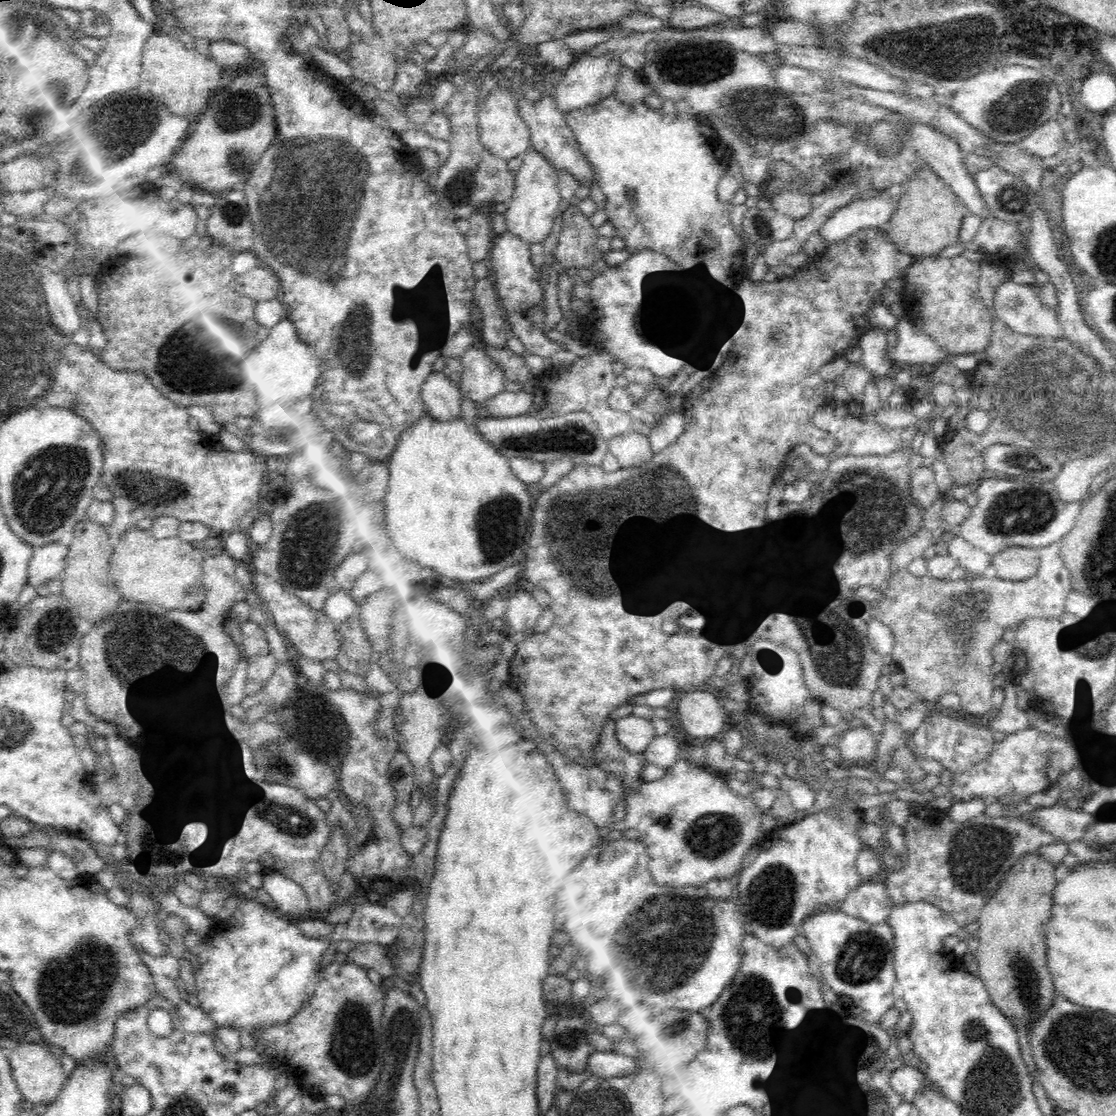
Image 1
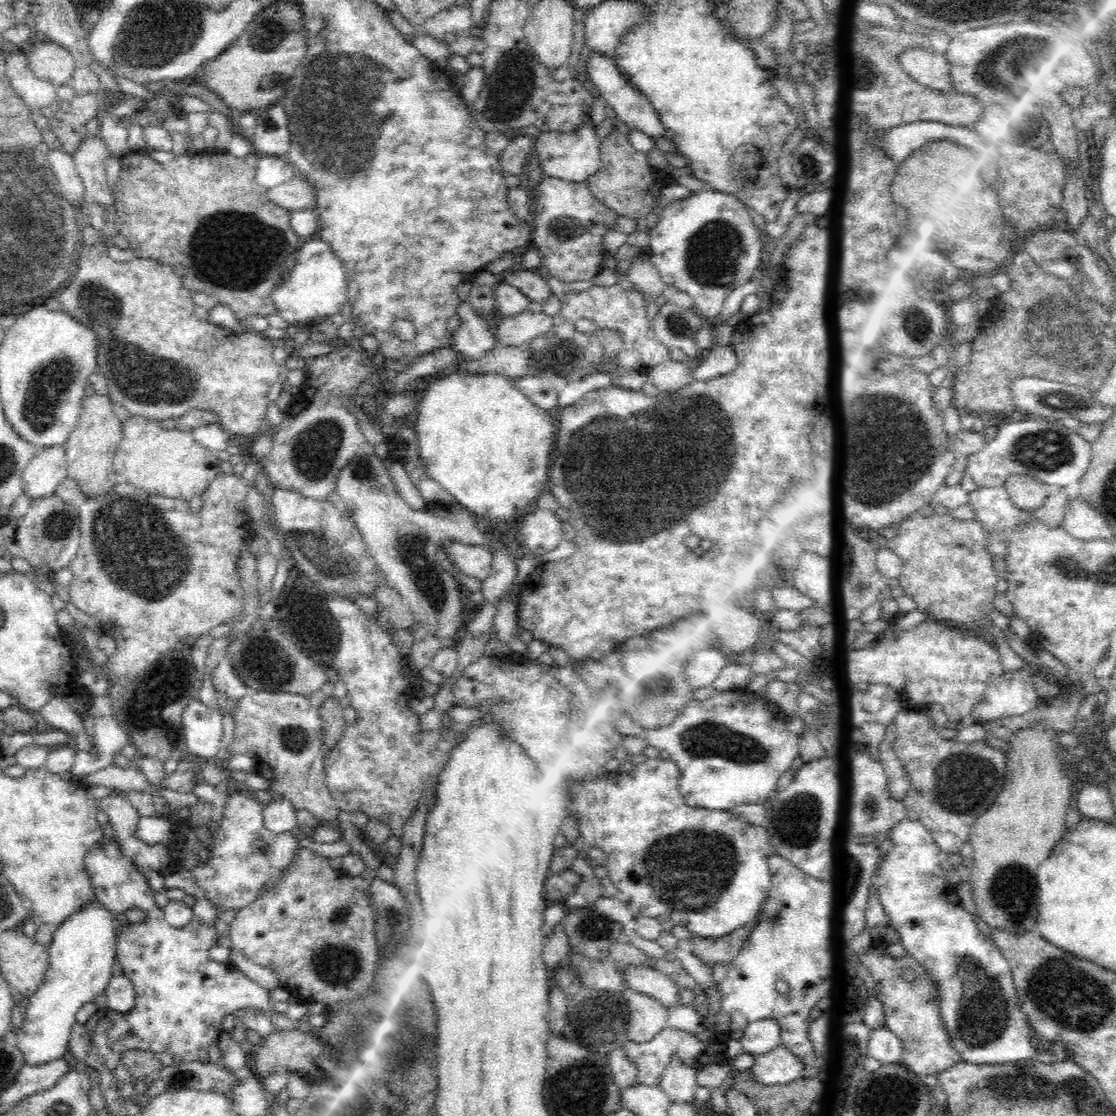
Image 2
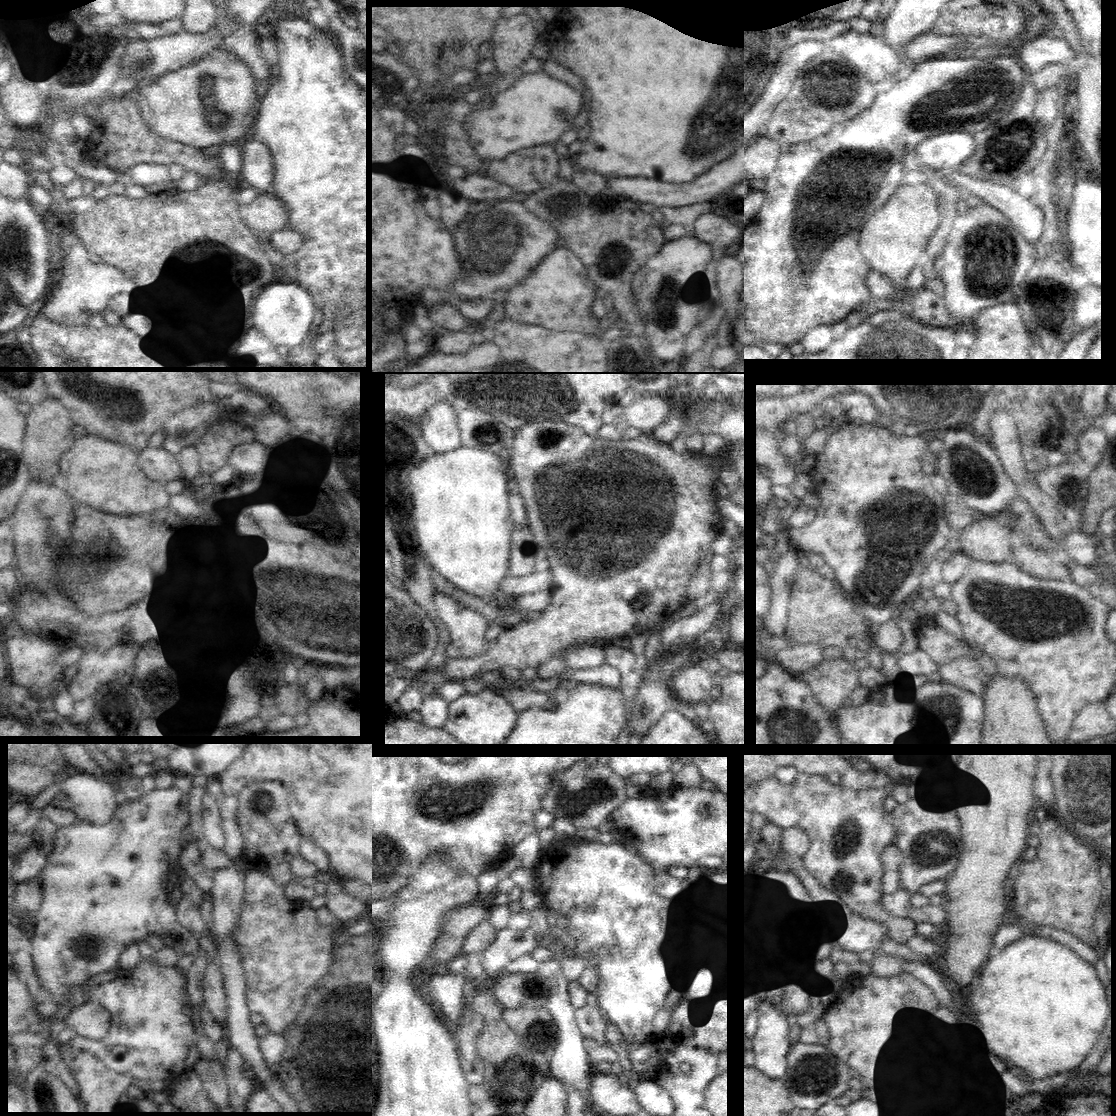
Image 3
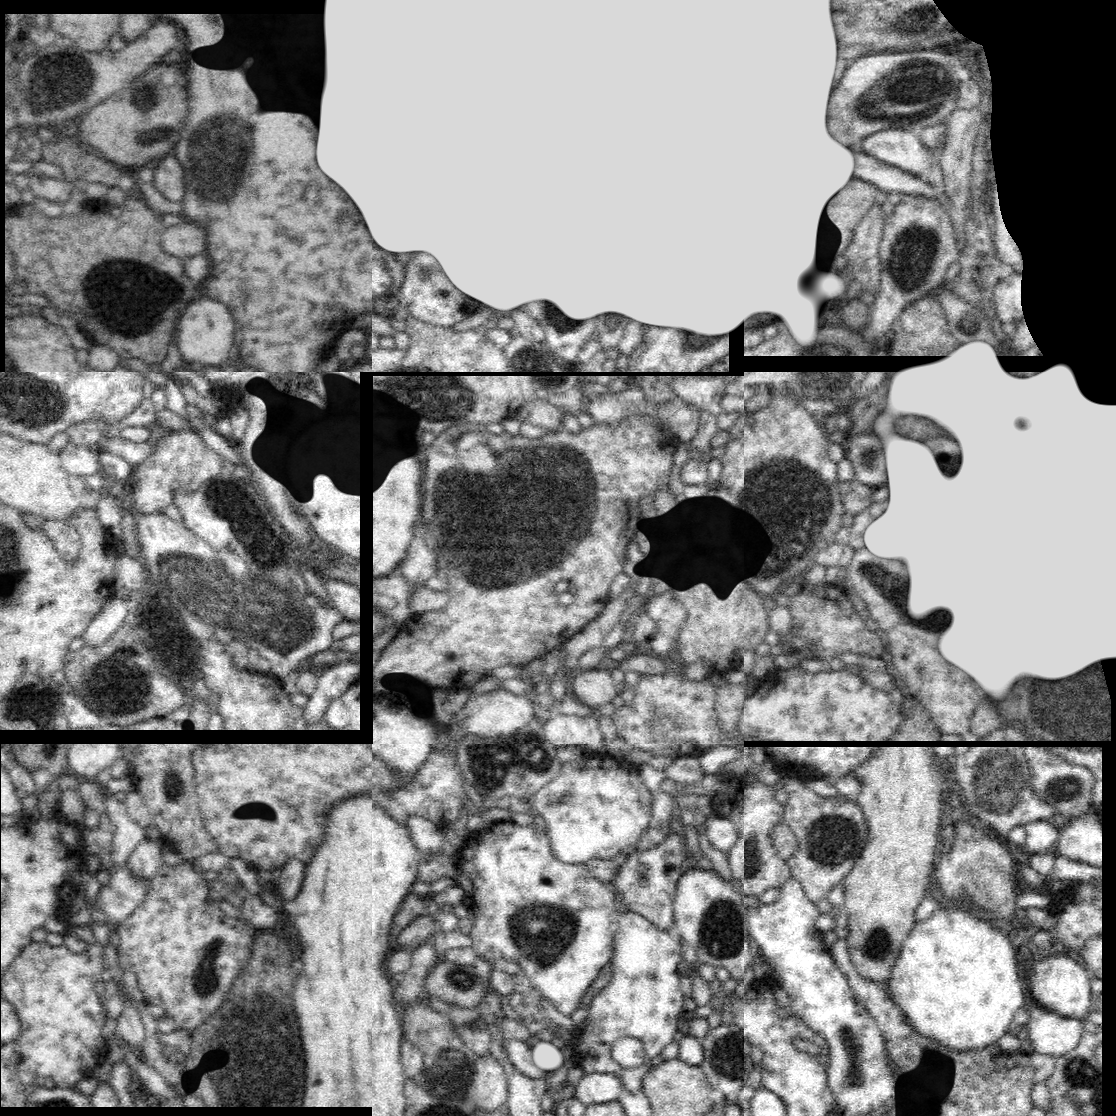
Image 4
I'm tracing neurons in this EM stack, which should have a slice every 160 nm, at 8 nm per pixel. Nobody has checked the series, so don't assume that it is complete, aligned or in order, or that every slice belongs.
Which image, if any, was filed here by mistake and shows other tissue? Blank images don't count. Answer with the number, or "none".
none

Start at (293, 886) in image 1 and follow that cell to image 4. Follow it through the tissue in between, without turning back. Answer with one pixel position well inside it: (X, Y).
(146, 861)

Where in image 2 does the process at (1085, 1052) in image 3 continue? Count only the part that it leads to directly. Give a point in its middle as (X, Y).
(1100, 891)

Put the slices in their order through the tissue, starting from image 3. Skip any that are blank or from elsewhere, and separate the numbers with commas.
3, 4, 2, 1

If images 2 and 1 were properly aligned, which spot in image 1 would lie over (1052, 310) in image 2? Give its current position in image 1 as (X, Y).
(1032, 376)

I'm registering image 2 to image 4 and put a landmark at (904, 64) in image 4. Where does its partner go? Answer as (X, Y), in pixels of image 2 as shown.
(1001, 38)

